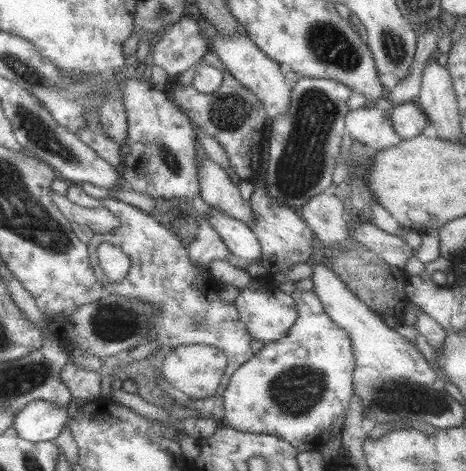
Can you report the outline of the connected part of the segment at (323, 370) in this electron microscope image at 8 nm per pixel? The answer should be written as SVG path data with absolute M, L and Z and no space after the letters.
M313 289L307 290L307 292L296 290L295 292L291 292L291 295L293 295L296 302L298 302L299 319L296 324L293 325L293 328L287 332L285 338L279 338L279 340L275 340L275 342L267 342L259 352L255 354L253 359L243 364L242 367L239 367L239 370L237 370L236 374L232 377L229 387L225 390L225 422L229 426L243 432L279 436L279 438L293 443L298 447L299 452L317 451L320 450L319 448L321 448L323 444L327 444L329 440L337 437L337 435L341 433L343 426L345 426L345 418L347 418L347 412L349 412L349 406L351 406L351 398L353 398L353 394L355 394L354 375L357 360L355 360L353 341L351 341L349 331L343 329L341 325L336 324L331 319L330 314L327 313L326 308L324 308L322 300L319 299L319 295L317 295Z

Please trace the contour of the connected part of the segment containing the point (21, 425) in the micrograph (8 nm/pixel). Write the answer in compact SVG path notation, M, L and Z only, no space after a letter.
M37 399L17 414L14 427L31 442L54 441L69 422L67 407L53 401Z

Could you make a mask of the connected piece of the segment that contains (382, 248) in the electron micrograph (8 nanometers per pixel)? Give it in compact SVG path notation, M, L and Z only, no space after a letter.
M366 219L355 226L353 240L371 248L384 262L397 268L405 268L409 258L414 256L416 250L411 248L404 237L389 234L385 228L377 226L371 219Z

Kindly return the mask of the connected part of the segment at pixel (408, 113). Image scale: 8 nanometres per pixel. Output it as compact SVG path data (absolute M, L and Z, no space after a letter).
M413 101L391 107L389 113L393 126L404 140L422 135L423 130L430 123L427 113Z

